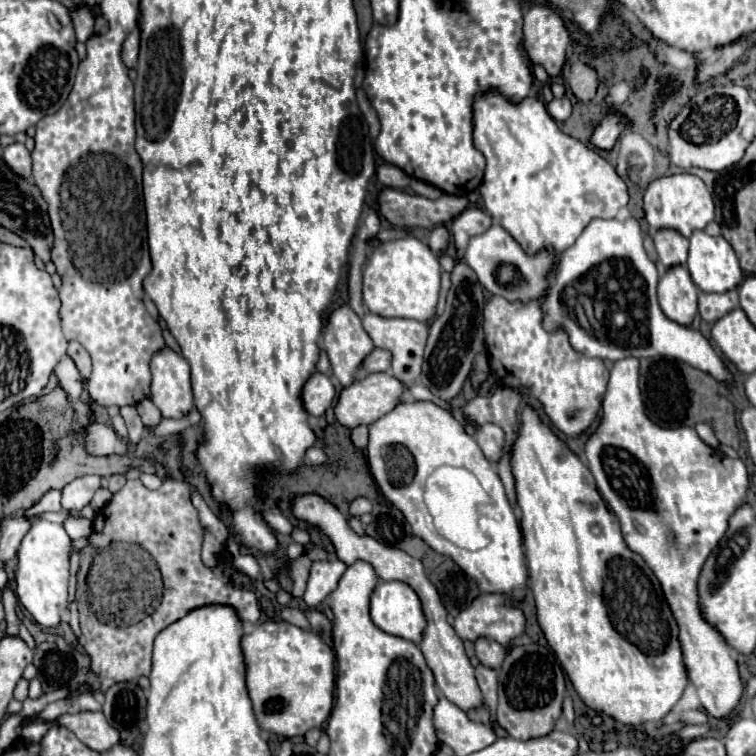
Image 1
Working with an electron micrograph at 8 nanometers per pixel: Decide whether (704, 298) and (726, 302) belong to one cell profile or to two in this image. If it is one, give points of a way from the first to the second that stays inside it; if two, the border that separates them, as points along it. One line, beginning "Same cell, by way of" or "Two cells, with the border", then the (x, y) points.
Same cell, by way of (714, 305)

